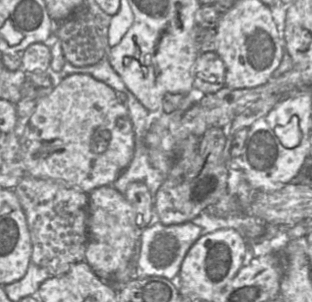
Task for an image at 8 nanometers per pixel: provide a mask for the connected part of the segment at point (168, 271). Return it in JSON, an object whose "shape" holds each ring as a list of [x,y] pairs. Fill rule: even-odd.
{"shape":[[[192,221],[176,225],[164,225],[161,222],[149,225],[141,235],[136,277],[161,276],[172,280],[180,273],[182,262],[191,246],[206,233]]]}

